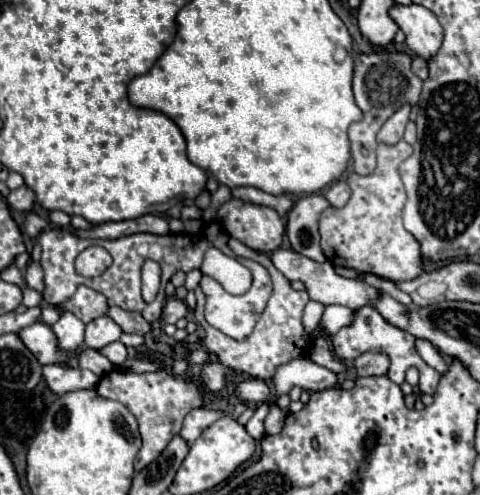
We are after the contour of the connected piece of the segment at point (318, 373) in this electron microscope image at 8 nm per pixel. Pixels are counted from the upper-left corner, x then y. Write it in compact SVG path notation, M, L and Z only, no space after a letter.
M302 356L302 358L292 358L290 362L278 366L278 370L272 378L272 384L274 384L276 398L280 398L282 394L288 394L292 386L300 386L310 392L336 388L338 378L328 368L322 368L316 362L312 362L310 358Z

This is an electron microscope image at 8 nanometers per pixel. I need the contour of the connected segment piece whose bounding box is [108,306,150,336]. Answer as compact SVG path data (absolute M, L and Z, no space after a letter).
M112 306L108 310L108 316L122 328L122 332L126 334L148 334L150 332L150 324L142 318L142 314L138 312L126 312L118 306Z

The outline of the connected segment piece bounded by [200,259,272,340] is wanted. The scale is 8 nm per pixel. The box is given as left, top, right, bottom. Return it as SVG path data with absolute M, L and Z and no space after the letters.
M240 259L240 261L247 268L250 268L252 273L252 288L246 294L232 296L216 280L206 275L202 276L200 282L200 287L206 295L205 318L207 322L210 322L214 328L222 330L224 334L236 338L236 340L244 340L252 332L252 328L258 322L262 310L266 308L266 302L268 302L270 292L272 292L272 282L270 282L268 270L264 266L248 259Z

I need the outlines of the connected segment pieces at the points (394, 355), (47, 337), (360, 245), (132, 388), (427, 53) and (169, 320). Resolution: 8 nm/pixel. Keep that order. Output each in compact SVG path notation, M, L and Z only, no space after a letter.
M360 308L356 310L354 314L354 322L346 328L342 328L338 334L334 334L332 338L332 348L334 348L334 354L340 358L340 360L354 360L358 358L360 354L364 352L380 352L380 354L386 354L390 358L390 368L388 368L388 378L396 384L402 384L404 382L404 372L414 366L418 368L420 372L420 392L424 394L432 394L438 386L438 380L440 380L440 374L430 368L420 356L418 352L414 350L414 336L408 334L406 330L398 330L398 326L390 326L390 322L386 322L386 318L382 318L382 314L378 314L378 310L374 308Z
M34 322L32 326L26 326L18 332L24 346L36 356L40 364L58 364L58 362L70 362L70 358L56 348L56 336L50 326L44 322Z
M404 140L396 142L394 146L390 144L378 144L376 148L376 158L378 164L372 174L362 176L362 174L348 174L346 184L352 190L352 196L344 208L326 208L320 216L320 236L322 236L322 250L332 266L342 266L342 268L354 268L364 274L376 274L380 278L388 278L392 282L406 282L418 278L422 270L422 252L420 252L420 242L404 228L402 224L402 208L406 202L406 192L398 174L398 166L412 154L412 146Z
M114 368L112 372L108 372L106 376L100 378L96 390L100 396L110 398L110 400L118 400L124 406L128 406L128 410L138 420L140 434L142 434L142 448L136 458L136 470L142 470L152 460L156 460L160 456L160 452L168 446L168 442L180 432L184 416L190 410L202 408L202 404L204 404L200 388L190 378L174 376L168 370L138 374L132 370Z
M394 4L390 8L392 20L406 34L406 44L420 58L432 58L442 44L442 26L438 18L418 4Z
M168 298L166 306L164 306L164 310L162 310L162 320L164 320L166 324L176 324L176 320L184 318L186 312L188 312L188 306L186 306L182 300L178 300L178 298Z

